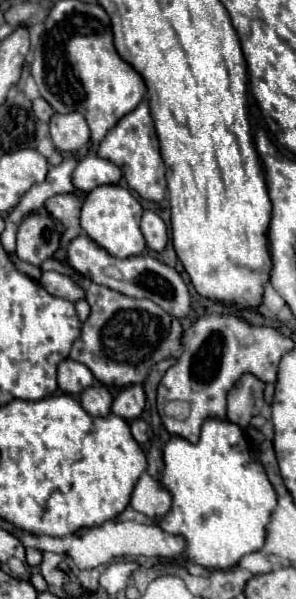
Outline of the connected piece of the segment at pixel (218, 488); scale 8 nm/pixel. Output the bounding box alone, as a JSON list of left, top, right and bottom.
[157,420,277,568]

